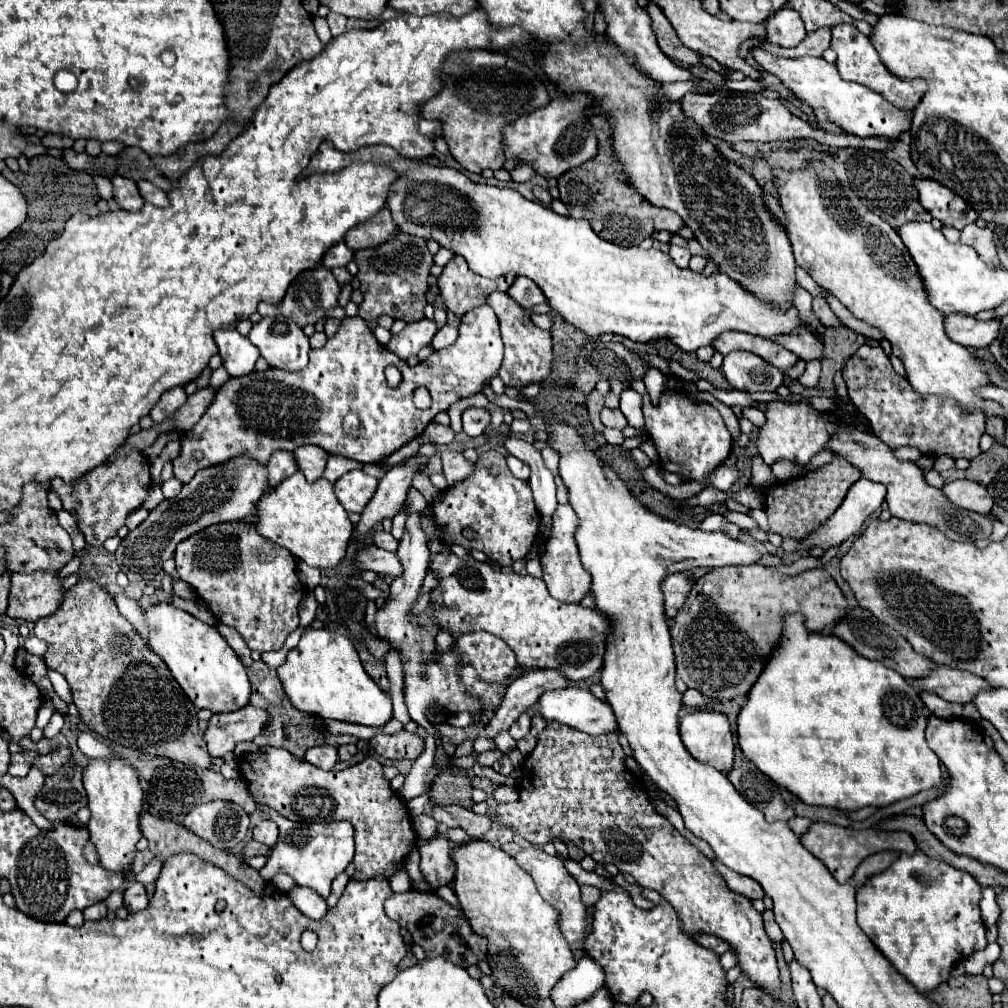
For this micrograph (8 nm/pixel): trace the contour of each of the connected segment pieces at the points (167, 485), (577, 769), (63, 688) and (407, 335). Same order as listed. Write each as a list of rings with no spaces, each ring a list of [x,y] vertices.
[[[168,479],[162,483],[162,491],[164,491],[164,499],[174,499],[182,489],[182,483],[178,479]]]
[[[550,721],[546,729],[538,735],[534,751],[524,759],[518,785],[518,801],[498,805],[496,821],[504,827],[512,827],[518,835],[534,845],[546,845],[554,839],[560,839],[562,843],[574,843],[596,863],[614,863],[620,873],[630,873],[640,887],[658,891],[676,909],[684,933],[708,933],[728,941],[734,947],[738,965],[744,969],[744,973],[752,981],[756,981],[758,987],[764,987],[766,993],[780,999],[776,955],[772,941],[764,931],[762,915],[752,907],[752,901],[748,897],[734,893],[726,885],[724,877],[714,869],[712,861],[702,851],[688,843],[688,839],[682,837],[666,817],[654,811],[640,781],[636,781],[634,775],[624,767],[624,759],[626,753],[618,743],[616,733],[592,737],[558,721]]]
[[[48,671],[48,677],[50,677],[50,681],[52,681],[52,687],[54,687],[56,695],[58,695],[64,703],[72,703],[72,691],[70,691],[66,679],[64,679],[60,673],[56,673],[56,671]]]
[[[422,319],[416,321],[412,325],[406,325],[406,329],[398,335],[392,335],[390,343],[386,345],[394,355],[398,355],[400,359],[408,359],[410,355],[416,355],[422,347],[426,347],[432,337],[436,335],[438,327],[434,319]]]

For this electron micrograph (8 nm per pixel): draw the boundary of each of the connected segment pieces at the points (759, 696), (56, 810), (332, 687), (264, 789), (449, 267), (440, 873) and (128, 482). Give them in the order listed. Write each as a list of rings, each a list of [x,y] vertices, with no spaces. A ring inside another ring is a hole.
[[[790,613],[784,615],[784,629],[782,637],[776,645],[776,649],[770,653],[770,659],[764,665],[764,671],[760,673],[760,679],[752,685],[748,691],[748,701],[742,707],[738,715],[738,743],[742,753],[764,773],[768,775],[774,783],[780,787],[786,787],[790,793],[794,793],[798,799],[802,799],[808,805],[820,805],[820,807],[834,807],[842,811],[856,811],[862,807],[884,807],[890,805],[898,799],[906,799],[916,795],[922,789],[930,787],[942,787],[942,765],[938,755],[928,747],[924,739],[924,729],[928,721],[930,711],[926,705],[920,701],[918,691],[910,685],[908,679],[904,679],[900,673],[884,667],[880,661],[870,661],[866,657],[860,657],[848,643],[840,641],[834,635],[818,635],[806,629],[804,625],[804,615],[800,613]]]
[[[76,745],[72,757],[54,775],[44,779],[44,787],[36,797],[36,809],[50,821],[66,821],[78,809],[86,807],[86,791],[82,787],[82,773],[88,765]]]
[[[308,629],[298,647],[288,651],[278,677],[292,705],[304,713],[368,727],[382,727],[392,719],[392,699],[368,677],[352,643],[328,629]]]
[[[260,747],[256,753],[240,757],[238,767],[242,779],[246,777],[256,803],[278,811],[290,821],[350,821],[354,825],[356,839],[354,879],[370,879],[376,875],[392,877],[404,865],[404,857],[414,847],[416,835],[412,831],[408,809],[392,791],[380,761],[374,757],[366,757],[344,771],[324,771],[304,759],[294,757],[286,749]],[[406,837],[412,837],[412,843]]]
[[[454,255],[438,277],[438,287],[446,309],[456,317],[464,317],[464,313],[484,305],[492,291],[506,291],[514,279],[514,273],[506,273],[498,279],[484,279],[472,273],[460,255]]]
[[[434,837],[420,847],[420,871],[422,877],[436,891],[442,885],[448,885],[454,877],[454,863],[450,857],[452,843],[446,837]]]
[[[132,451],[128,457],[102,463],[72,483],[52,479],[50,489],[62,499],[64,509],[76,517],[78,529],[84,533],[86,543],[100,547],[108,537],[118,533],[118,529],[126,523],[128,513],[136,511],[144,503],[150,481],[150,461],[140,451]]]

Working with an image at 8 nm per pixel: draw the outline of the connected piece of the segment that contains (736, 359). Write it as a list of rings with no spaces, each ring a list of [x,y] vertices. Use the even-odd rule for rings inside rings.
[[[732,351],[724,357],[722,373],[738,391],[776,391],[784,373],[750,351]]]

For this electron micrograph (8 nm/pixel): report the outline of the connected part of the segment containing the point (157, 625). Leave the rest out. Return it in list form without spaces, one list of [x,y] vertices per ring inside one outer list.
[[[156,603],[146,607],[144,621],[148,627],[150,649],[162,657],[182,691],[198,709],[222,713],[236,711],[248,703],[250,681],[246,667],[212,625],[202,623],[172,603]]]

